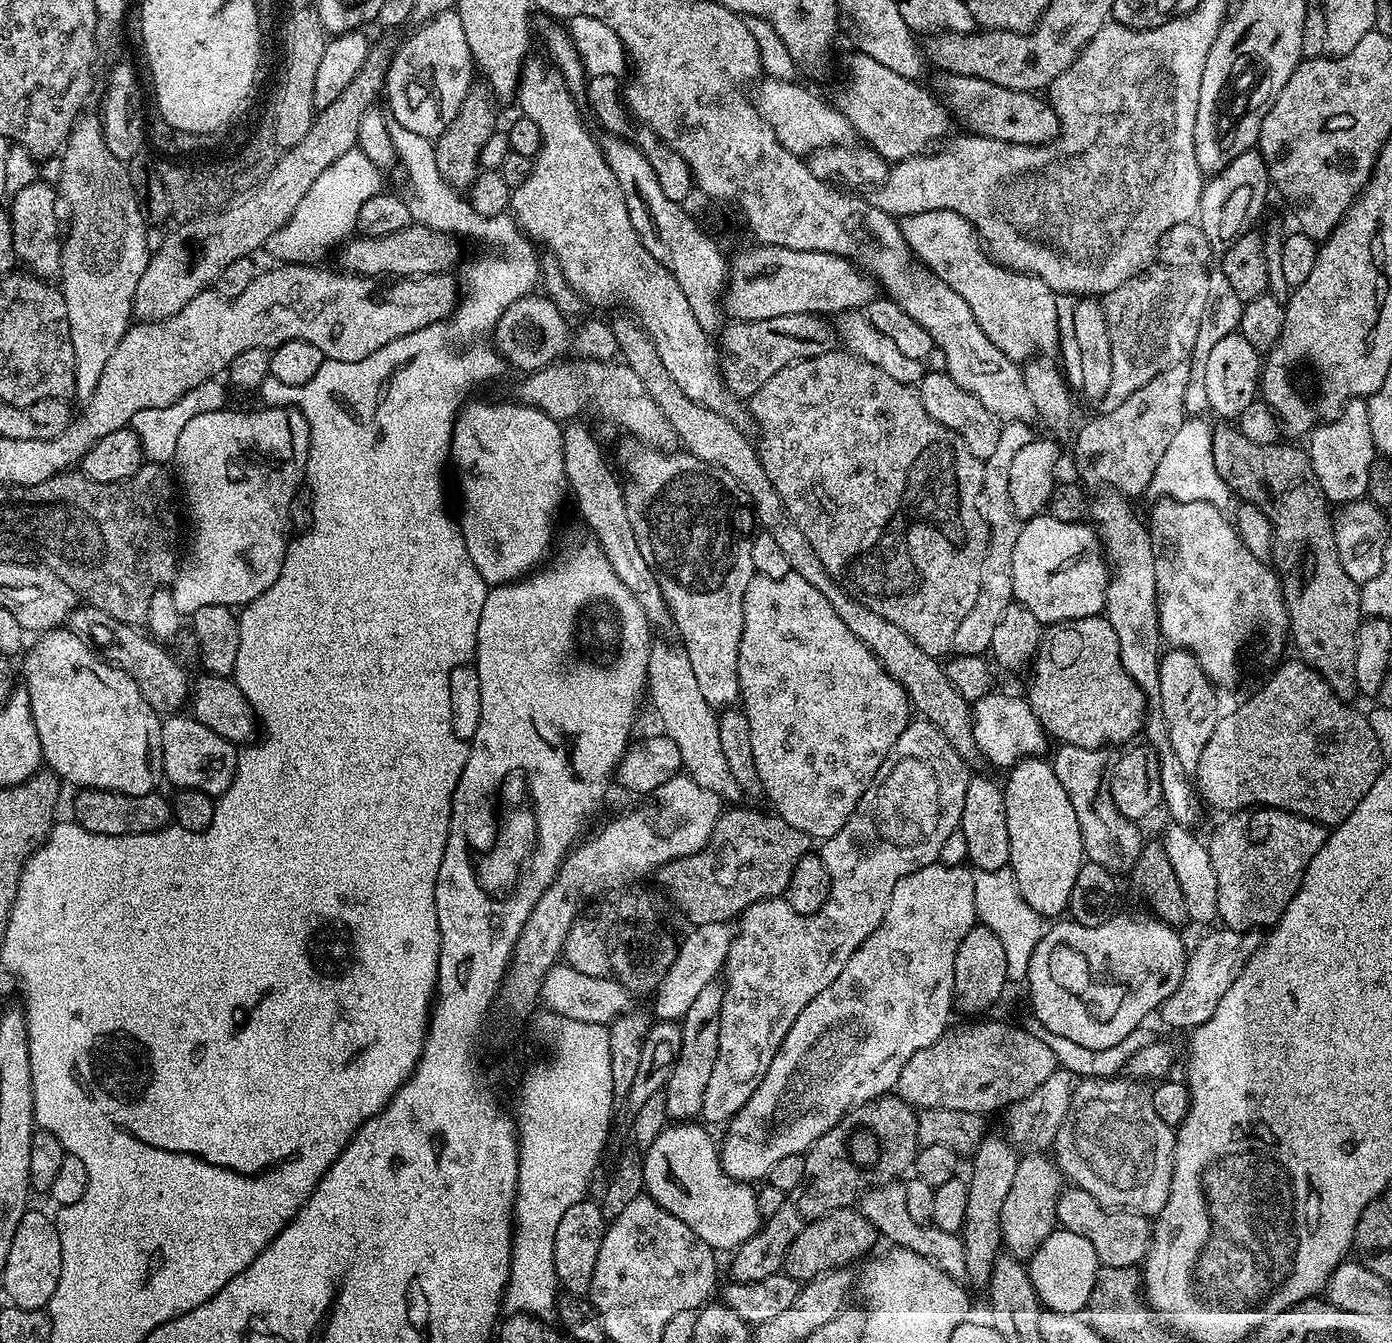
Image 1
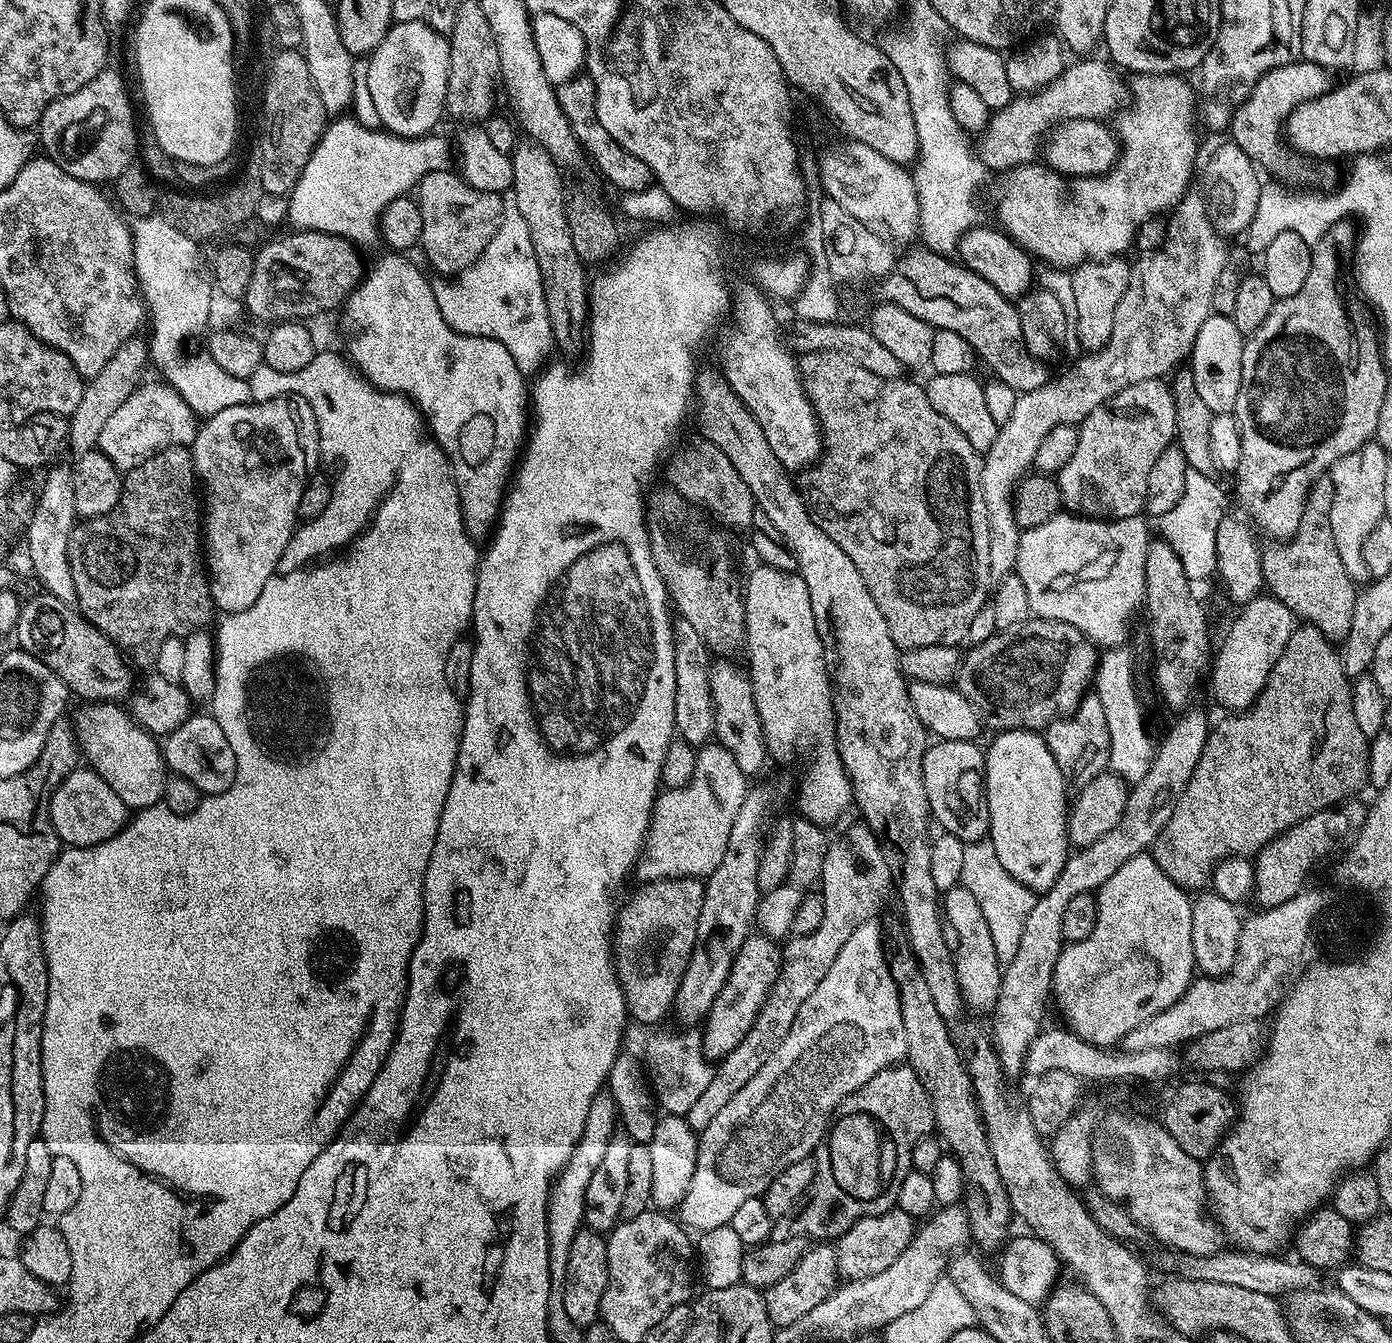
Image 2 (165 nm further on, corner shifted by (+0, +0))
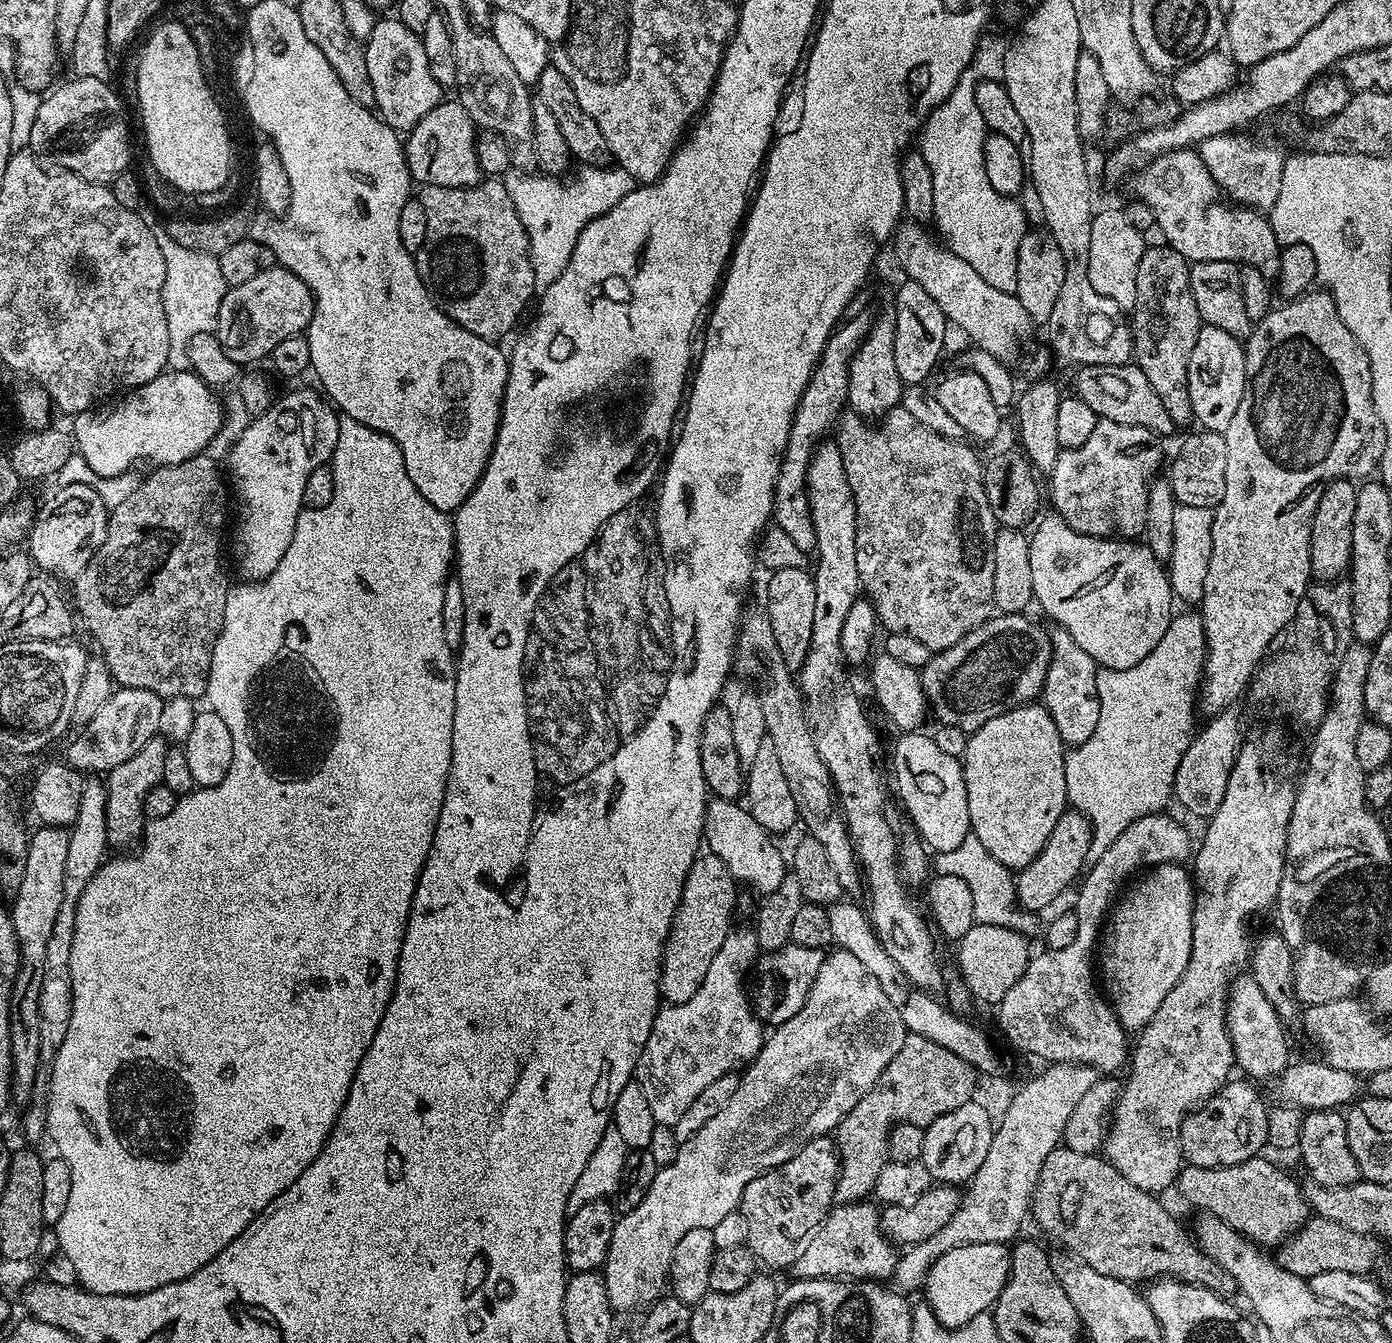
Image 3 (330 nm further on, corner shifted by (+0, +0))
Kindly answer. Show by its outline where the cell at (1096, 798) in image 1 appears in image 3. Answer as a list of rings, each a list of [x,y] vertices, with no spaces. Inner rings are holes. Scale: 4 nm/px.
[[[1059,626],[1051,629],[1052,661],[1046,670],[1046,682],[1042,693],[1042,703],[1048,709],[1050,718],[1054,718],[1054,726],[1058,726],[1058,734],[1065,746],[1075,746],[1086,742],[1090,734],[1098,726],[1100,703],[1098,702],[1098,686],[1096,674],[1098,665],[1066,630]]]

